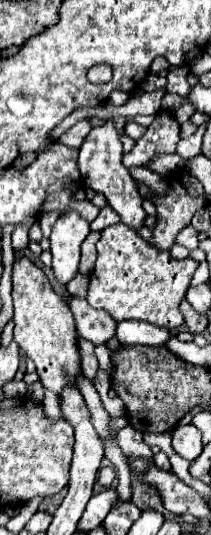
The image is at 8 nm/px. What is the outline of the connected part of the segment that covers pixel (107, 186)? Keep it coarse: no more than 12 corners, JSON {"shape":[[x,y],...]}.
{"shape":[[112,118],[80,146],[86,184],[132,230],[146,218]]}

